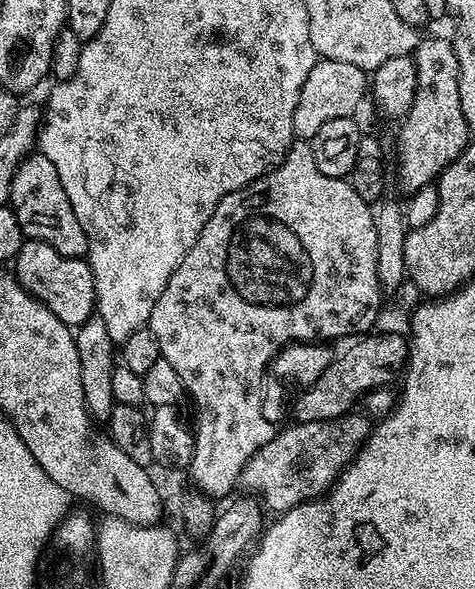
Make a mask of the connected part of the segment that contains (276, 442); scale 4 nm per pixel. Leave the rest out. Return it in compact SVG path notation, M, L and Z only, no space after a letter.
M357 413L341 415L328 421L295 422L293 426L286 427L283 431L281 428L275 433L272 441L261 447L242 470L241 490L244 489L246 491L243 492L257 497L267 512L281 513L296 505L306 503L310 499L322 498L334 486L343 469L354 460L354 454L363 447L372 430L371 420L362 413L360 415Z

